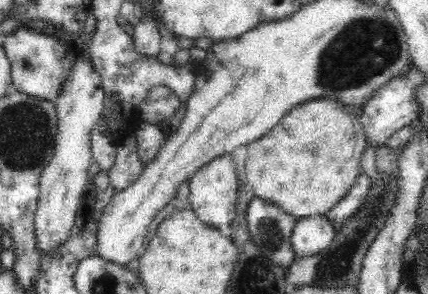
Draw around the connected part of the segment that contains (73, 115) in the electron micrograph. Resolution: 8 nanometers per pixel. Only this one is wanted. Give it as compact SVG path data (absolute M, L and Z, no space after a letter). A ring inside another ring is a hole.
M79 54L53 102L57 115L56 145L52 160L45 166L40 177L40 198L34 217L35 241L41 258L69 238L76 221L81 208L81 198L88 183L89 168L93 162L91 131L102 118L104 101L101 75L93 68L92 63Z

